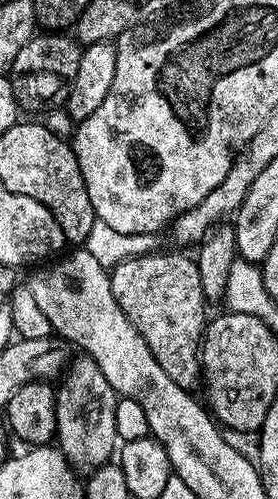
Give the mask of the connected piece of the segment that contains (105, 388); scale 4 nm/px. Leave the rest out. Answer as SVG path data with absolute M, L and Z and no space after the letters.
M79 354L68 363L58 385L55 401L57 402L57 447L63 457L76 470L94 470L108 463L116 455L117 421L114 410L120 397L109 386L105 374L101 374L101 366L93 362L86 354Z

